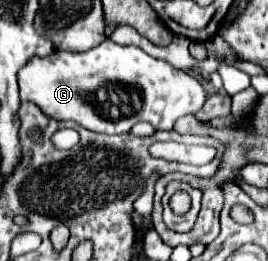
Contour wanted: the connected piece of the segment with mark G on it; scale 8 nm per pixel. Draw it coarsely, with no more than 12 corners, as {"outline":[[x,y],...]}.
{"outline":[[137,46],[29,58],[21,102],[103,134],[171,130],[203,82]]}

